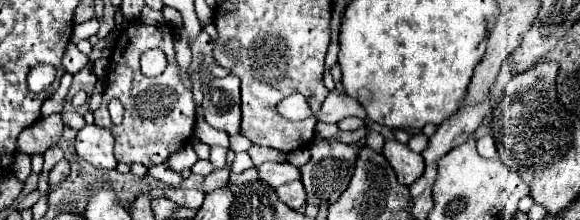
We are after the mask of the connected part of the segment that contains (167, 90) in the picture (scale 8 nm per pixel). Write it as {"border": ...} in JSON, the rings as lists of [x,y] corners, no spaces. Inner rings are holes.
{"border":[[[130,21],[126,29],[120,33],[112,57],[110,57],[110,73],[106,81],[106,91],[102,95],[100,109],[94,111],[94,123],[112,131],[116,139],[116,159],[120,163],[132,165],[142,163],[144,167],[154,167],[164,163],[172,153],[180,151],[196,125],[196,105],[192,91],[180,79],[180,69],[176,65],[176,35],[170,25],[146,25],[142,21]],[[148,49],[162,49],[168,57],[168,67],[158,77],[144,77],[140,71],[140,55]],[[120,99],[124,105],[124,121],[114,125],[108,115],[108,101]]]}

